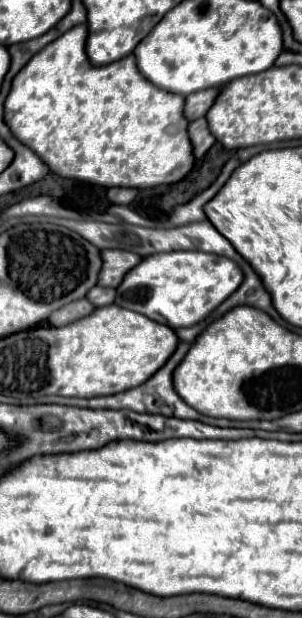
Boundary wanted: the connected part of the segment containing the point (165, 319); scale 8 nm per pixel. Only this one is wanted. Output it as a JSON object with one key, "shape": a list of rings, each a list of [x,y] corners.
{"shape":[[[201,251],[154,253],[142,259],[124,275],[116,289],[116,305],[146,315],[148,319],[172,329],[190,327],[210,315],[242,283],[238,265],[220,255]]]}

